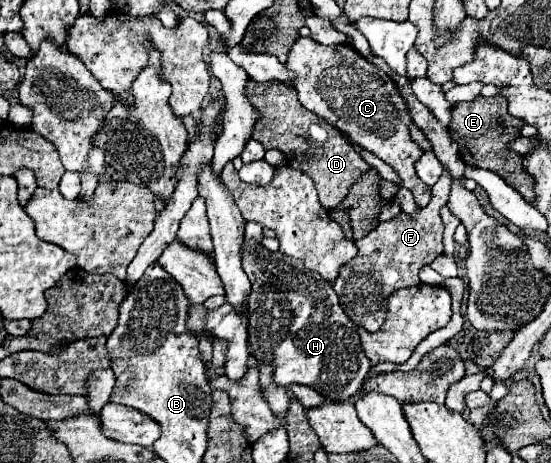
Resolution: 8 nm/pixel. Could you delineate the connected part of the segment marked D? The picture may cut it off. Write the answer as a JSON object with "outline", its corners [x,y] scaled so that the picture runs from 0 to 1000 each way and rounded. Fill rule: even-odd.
{"outline":[[[448,177],[448,212],[470,238],[474,255],[463,268],[459,298],[481,315],[481,324],[503,320],[514,328],[521,354],[564,380],[579,415],[586,449],[604,454],[633,415],[633,406],[677,359],[666,354],[652,328],[597,268],[586,268],[568,242],[557,242],[539,216],[532,186],[506,177]]]}

